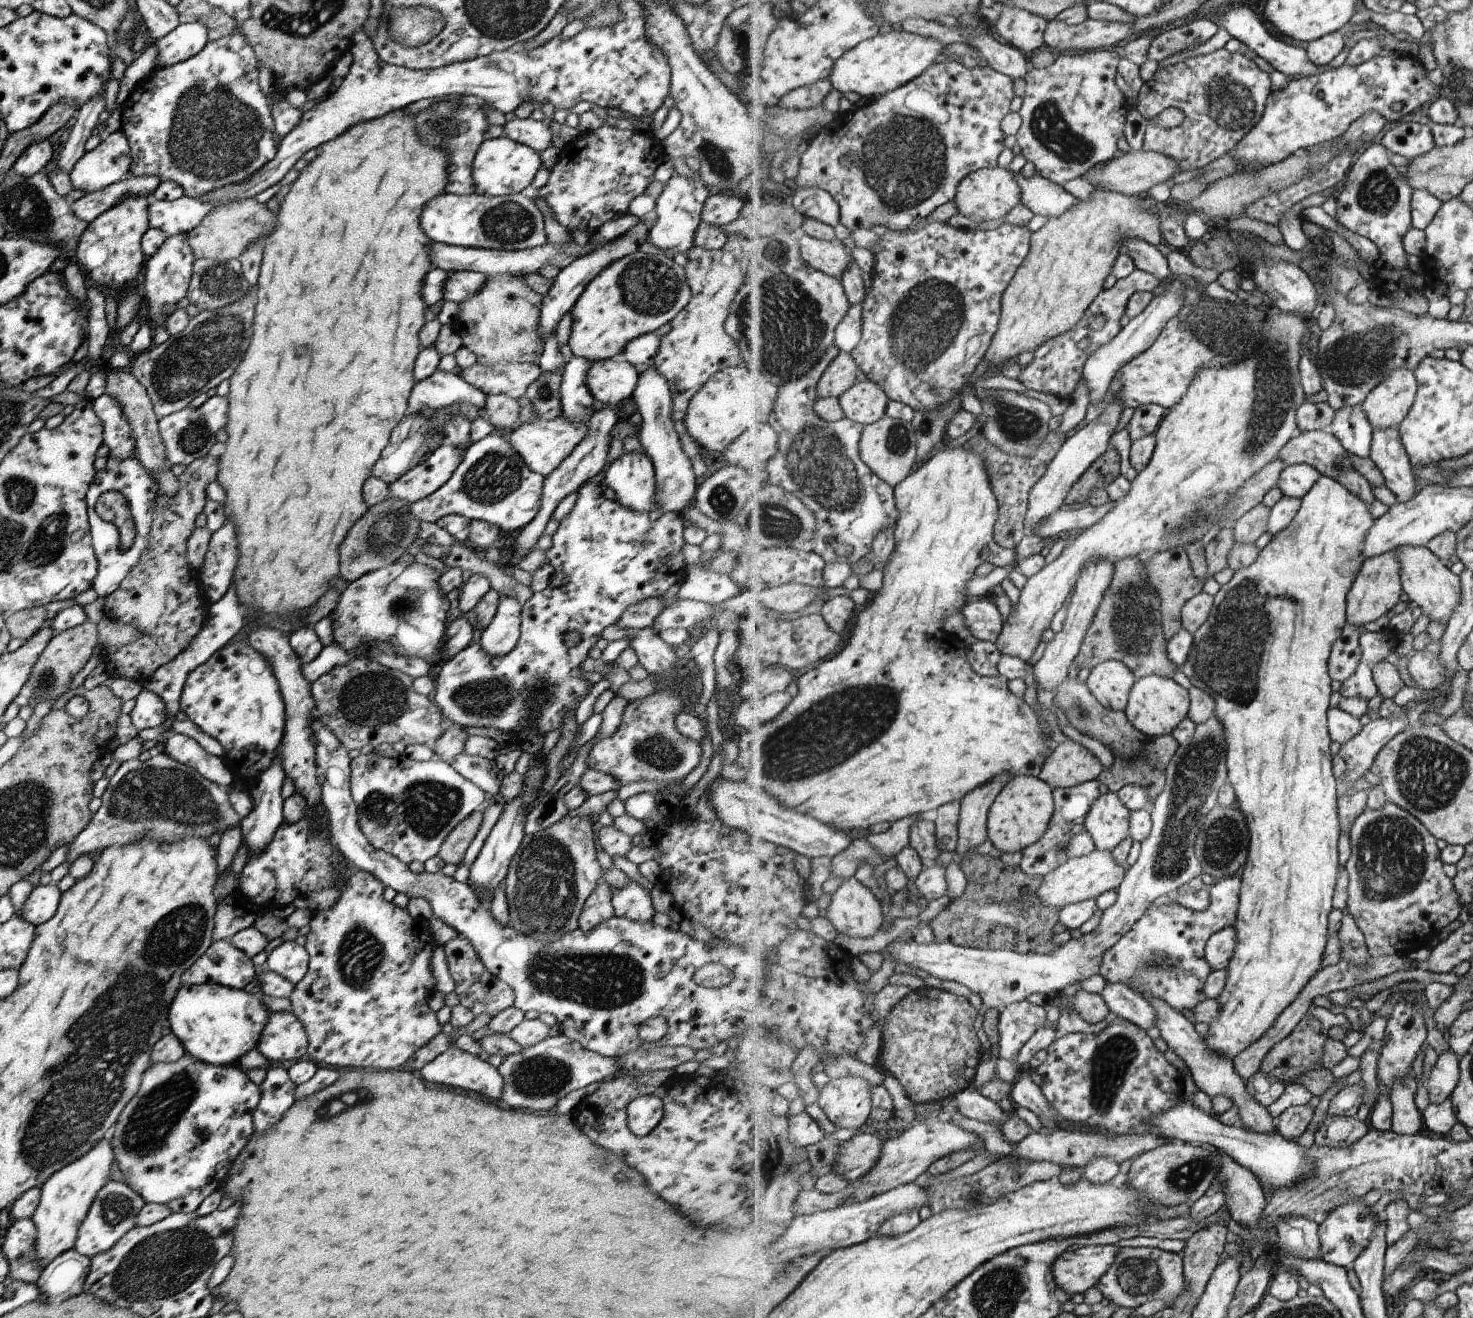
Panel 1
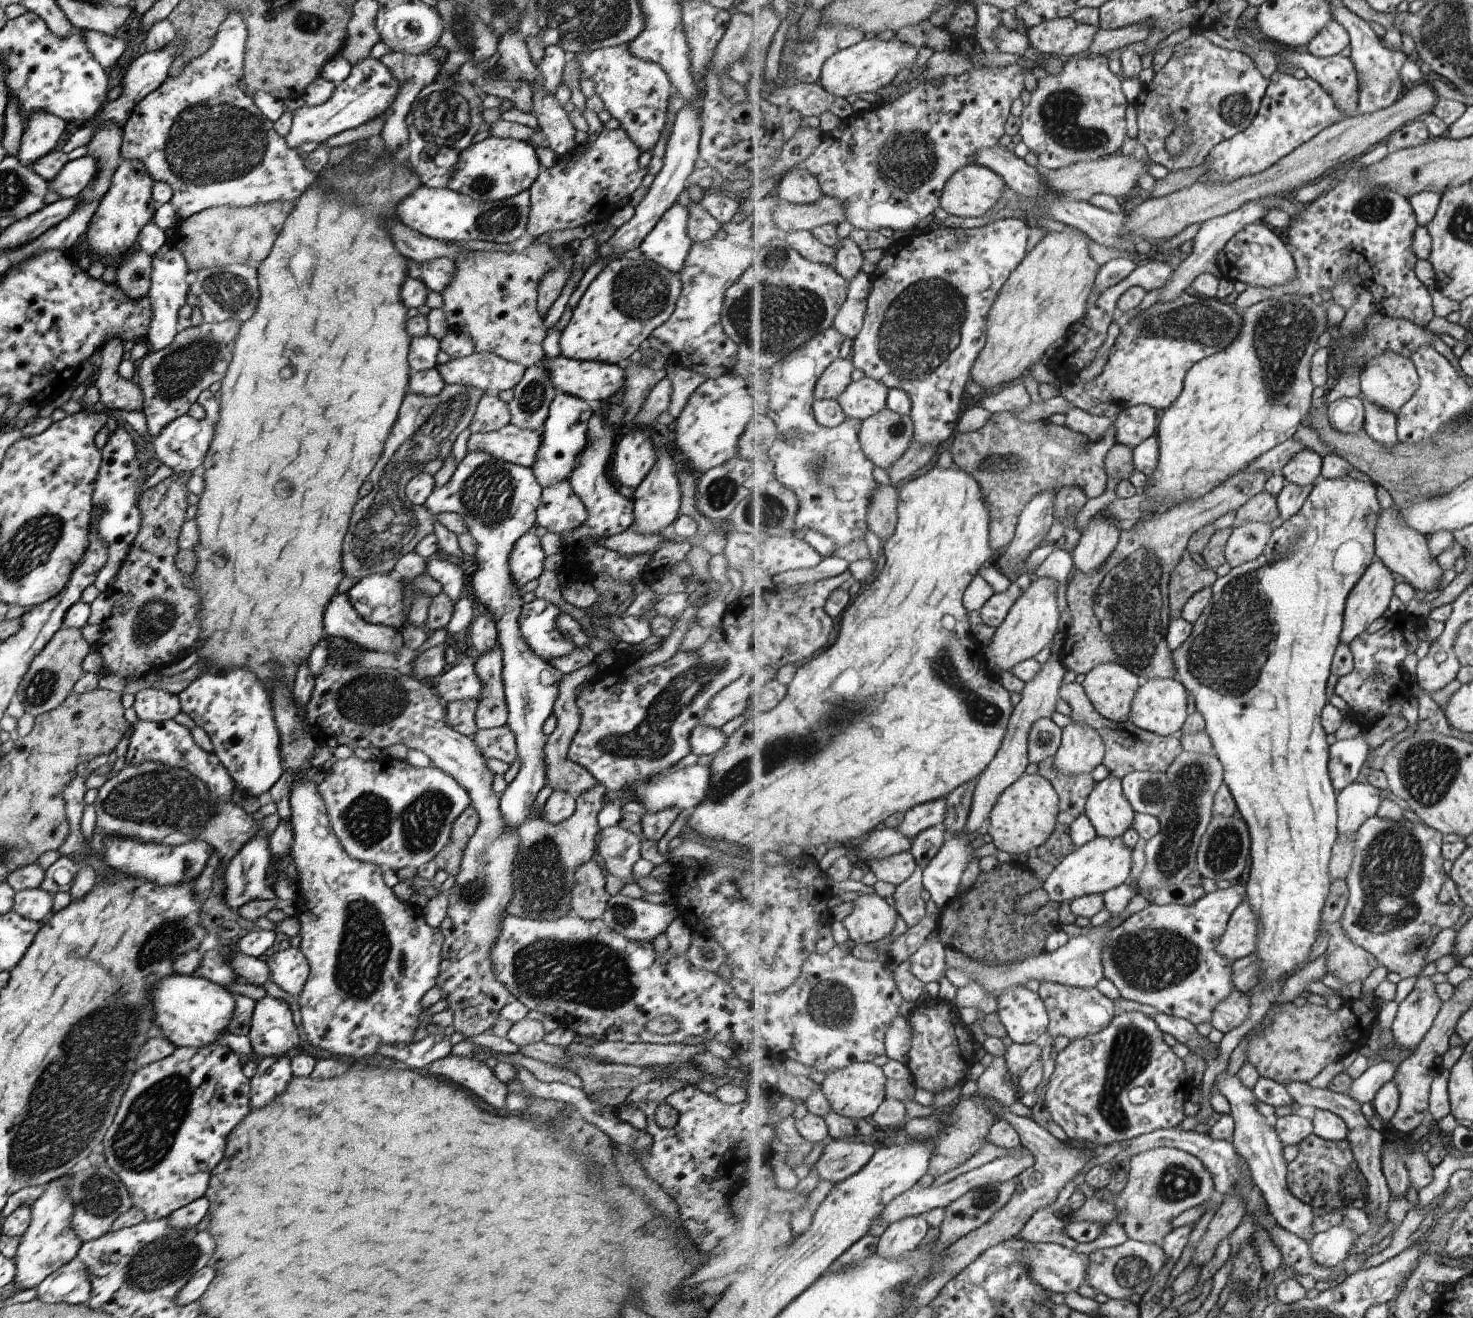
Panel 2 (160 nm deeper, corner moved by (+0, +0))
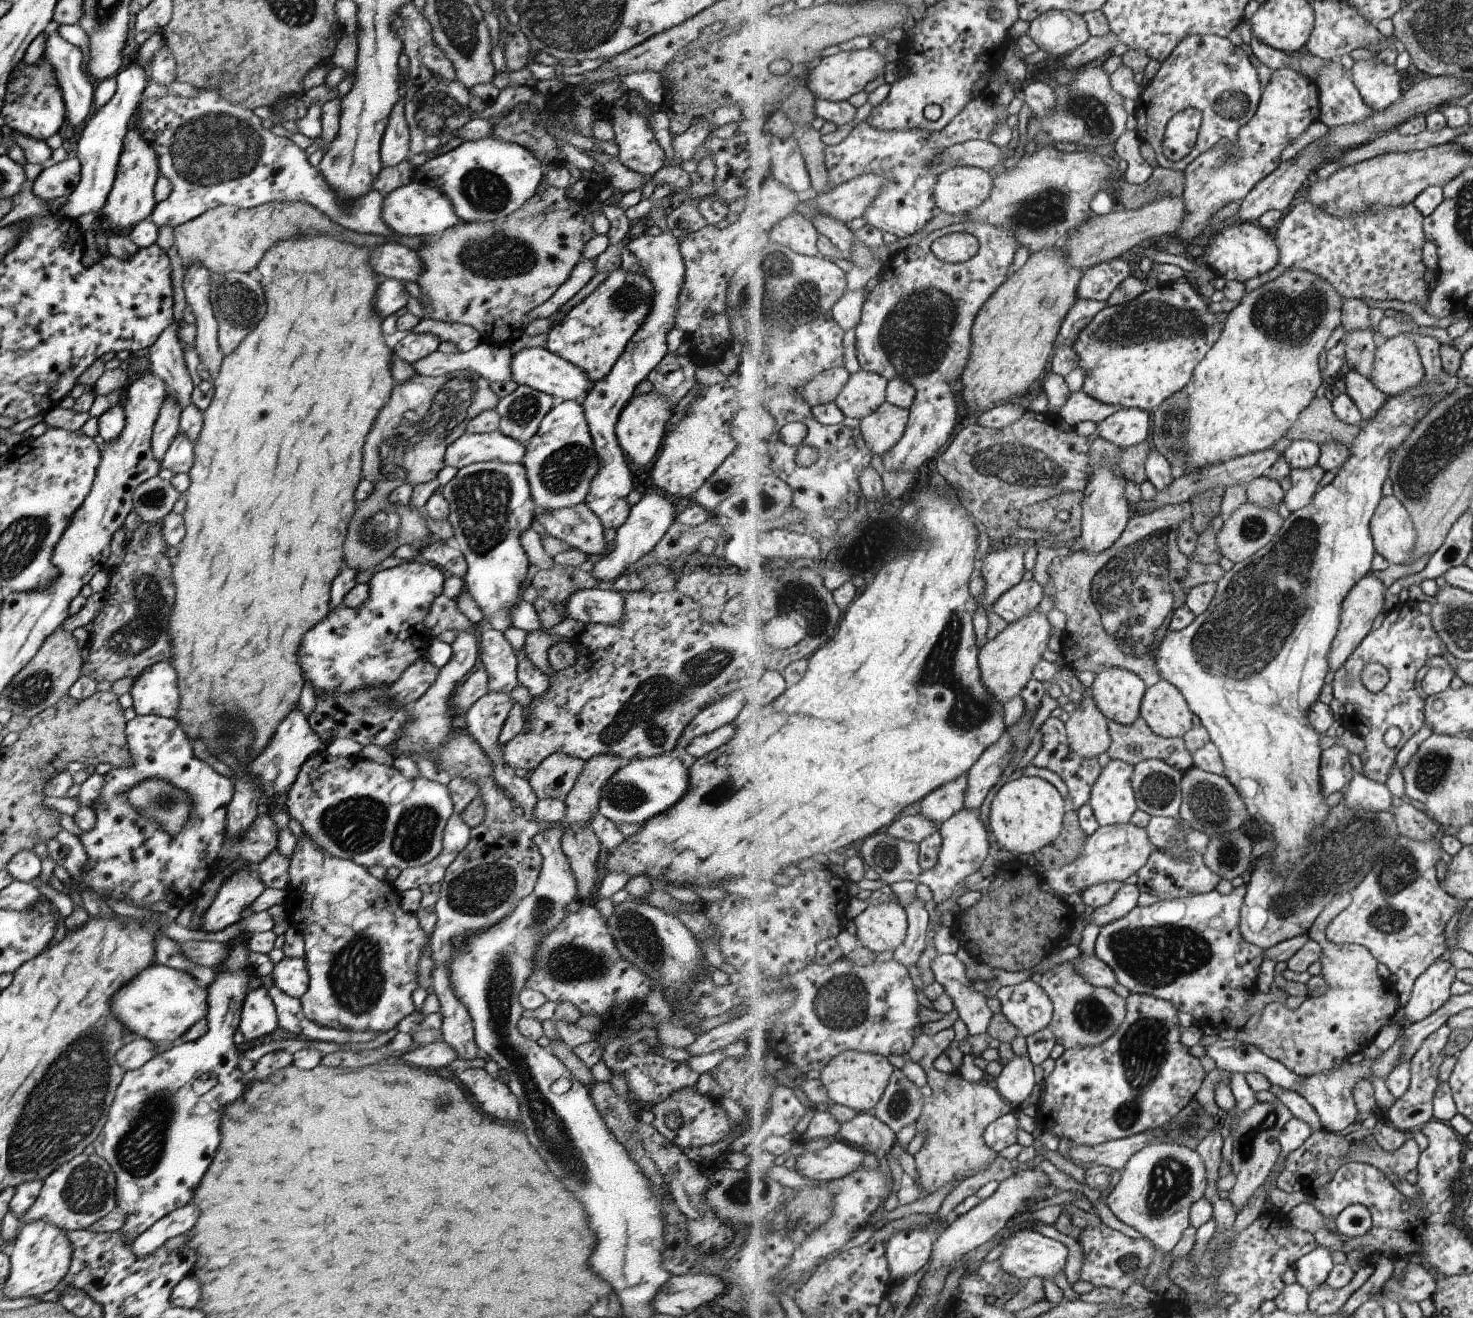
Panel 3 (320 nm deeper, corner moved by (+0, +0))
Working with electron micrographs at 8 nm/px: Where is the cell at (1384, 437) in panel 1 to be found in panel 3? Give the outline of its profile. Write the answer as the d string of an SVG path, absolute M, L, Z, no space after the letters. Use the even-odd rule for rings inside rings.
M1350 370L1345 377L1347 393L1358 404L1363 421L1371 420L1378 415L1388 403L1388 394L1379 390L1375 383L1359 371Z

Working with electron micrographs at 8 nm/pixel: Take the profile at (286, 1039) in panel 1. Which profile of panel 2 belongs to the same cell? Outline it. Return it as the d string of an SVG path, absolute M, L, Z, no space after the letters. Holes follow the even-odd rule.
M263 995L256 1000L246 1034L251 1050L263 1057L285 1055L300 1040L291 1018L293 1014L283 999Z

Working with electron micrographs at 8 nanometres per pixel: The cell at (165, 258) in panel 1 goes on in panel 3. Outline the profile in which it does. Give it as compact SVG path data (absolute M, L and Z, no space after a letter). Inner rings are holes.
M174 325L167 326L148 347L149 370L161 378L165 386L164 393L182 410L190 403L193 386L183 361L181 344L175 336Z

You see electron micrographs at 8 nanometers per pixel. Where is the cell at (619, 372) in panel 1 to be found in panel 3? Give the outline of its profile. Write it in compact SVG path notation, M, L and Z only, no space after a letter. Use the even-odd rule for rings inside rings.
M545 347L523 348L510 354L510 379L518 385L534 388L539 392L552 396L556 401L580 401L591 387L586 374L570 362L555 356Z

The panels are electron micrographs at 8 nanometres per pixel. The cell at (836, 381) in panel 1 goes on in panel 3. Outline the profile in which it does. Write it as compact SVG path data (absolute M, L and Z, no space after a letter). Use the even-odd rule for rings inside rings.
M834 367L823 371L812 378L799 392L812 409L837 400L843 387L850 380L849 370L845 367Z

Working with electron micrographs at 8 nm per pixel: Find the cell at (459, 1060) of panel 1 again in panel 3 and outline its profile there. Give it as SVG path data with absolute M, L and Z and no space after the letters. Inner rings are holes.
M470 1068L457 1073L461 1086L469 1090L481 1110L497 1120L513 1122L519 1114L517 1098L505 1081L497 1081L482 1068Z

